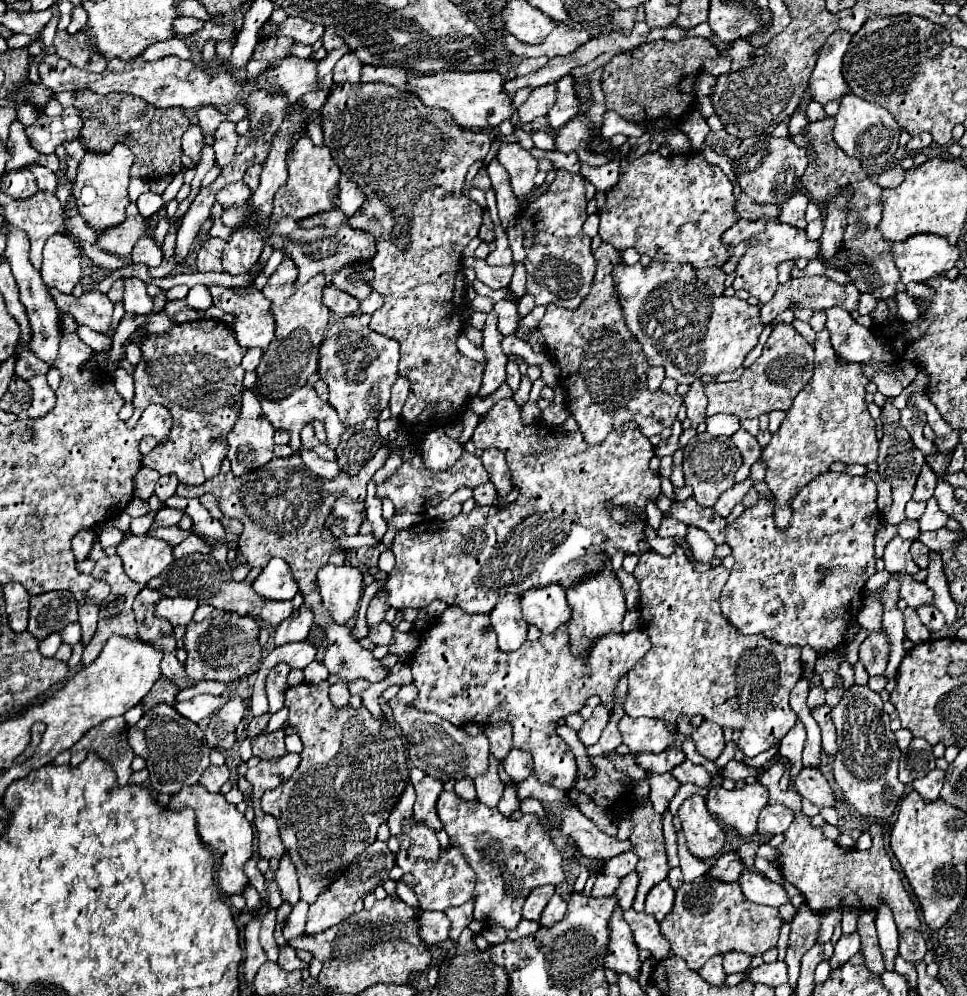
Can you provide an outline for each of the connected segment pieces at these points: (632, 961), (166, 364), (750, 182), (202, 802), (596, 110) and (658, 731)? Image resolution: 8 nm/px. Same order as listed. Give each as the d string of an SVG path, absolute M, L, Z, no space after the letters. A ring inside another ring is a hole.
M616 908L610 920L610 944L604 966L618 974L628 974L632 980L640 978L642 962L638 958L638 948L632 940L632 932L628 924L624 924L620 908Z
M202 318L176 324L168 336L144 340L140 350L142 360L134 370L134 414L126 425L135 427L150 404L166 406L174 420L170 436L144 456L142 462L158 474L176 474L184 484L204 484L220 472L220 464L228 452L226 434L240 414L240 392L244 390L240 360L246 348L236 342L232 330L220 320Z
M754 136L738 146L738 156L732 160L732 170L746 196L758 204L776 204L778 208L796 192L802 190L800 178L808 166L804 148L798 148L792 138Z
M200 784L182 788L170 798L168 808L178 810L178 808L192 808L196 812L196 826L198 826L198 836L200 840L216 854L218 858L218 886L224 890L228 896L230 894L242 894L244 886L248 886L248 880L244 876L244 862L252 856L252 842L254 842L254 832L252 824L246 820L244 814L236 810L234 804L228 804L222 794L212 794Z
M602 68L594 70L592 74L588 74L590 86L592 86L592 108L584 114L584 116L576 116L574 120L570 120L556 136L556 148L560 152L576 152L580 148L588 148L588 140L592 134L600 132L602 126L602 116L606 112L604 106L604 94L600 88L600 76L602 76Z
M624 716L618 726L622 732L624 744L630 748L632 754L662 752L676 742L676 730L670 730L660 720Z

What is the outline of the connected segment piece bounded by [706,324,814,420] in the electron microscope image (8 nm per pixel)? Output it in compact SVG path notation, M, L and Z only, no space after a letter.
M778 324L772 330L762 356L750 368L746 368L738 380L706 384L708 396L706 414L714 416L720 412L728 412L742 420L742 418L758 418L760 414L770 414L774 410L788 412L796 394L810 382L812 370L814 370L814 348L790 324Z

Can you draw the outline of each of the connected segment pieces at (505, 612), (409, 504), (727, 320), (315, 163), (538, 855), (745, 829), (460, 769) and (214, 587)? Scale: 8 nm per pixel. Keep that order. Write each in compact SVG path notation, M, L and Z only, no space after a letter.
M518 594L502 596L496 608L490 612L490 620L492 620L492 628L498 634L498 644L504 652L514 652L526 642L528 624L522 618Z
M420 452L414 454L412 460L402 462L402 466L376 488L376 496L378 498L390 498L396 506L396 514L420 514L424 512L428 506L436 506L442 500L446 500L450 494L454 494L458 488L462 486L470 486L476 488L480 484L488 482L488 472L482 466L482 460L476 458L474 454L462 454L462 458L456 460L456 464L444 472L430 472L424 468L424 462L420 458Z
M622 262L614 268L613 276L624 322L642 344L642 350L648 356L648 364L664 366L666 376L674 378L678 384L692 384L696 378L702 378L706 374L716 376L740 368L748 352L758 344L758 338L764 330L764 324L760 320L760 306L750 306L746 300L738 300L736 296L712 296L706 284L696 278L696 268L692 268L690 264L652 262L648 268L644 268L640 262L634 265Z
M302 136L296 144L292 154L288 156L288 180L280 192L274 196L274 208L268 227L269 232L276 228L276 222L284 216L292 216L294 220L302 220L306 216L312 216L316 212L334 210L332 208L332 192L336 190L336 184L340 180L340 168L330 156L328 146L314 146L308 136Z
M446 790L438 796L436 810L452 846L464 854L464 860L476 872L476 888L472 896L474 918L482 924L498 922L506 930L516 928L528 894L536 886L556 886L564 880L562 854L536 814L524 814L520 820L510 820L496 808L488 808L478 800L462 800L456 792Z
M744 784L734 790L722 786L710 788L706 806L710 814L732 826L740 836L752 836L758 830L760 810L768 804L768 790L760 784Z
M396 698L390 700L390 708L392 708L392 714L394 714L394 720L400 724L402 732L406 734L408 738L408 750L410 750L410 760L416 768L424 770L428 776L436 778L436 780L442 780L442 782L448 782L448 778L452 780L462 780L462 778L476 778L480 774L486 772L488 768L488 736L484 732L480 732L478 736L470 736L464 732L464 728L460 726L454 726L446 720L440 720L438 716L432 716L432 714L426 714L426 712L420 712L418 708L414 708L412 704L400 704Z
M198 552L188 554L180 560L174 560L160 576L156 576L148 582L148 588L154 588L162 596L168 596L168 598L188 596L188 598L200 600L200 604L208 604L208 606L214 606L218 610L236 612L236 614L242 614L242 616L244 614L260 616L266 622L266 626L270 626L272 630L276 630L294 612L294 606L292 606L290 600L286 600L286 602L282 602L282 600L264 600L262 596L256 596L256 592L252 588L252 580L234 582L228 562L218 562L214 556L198 554Z

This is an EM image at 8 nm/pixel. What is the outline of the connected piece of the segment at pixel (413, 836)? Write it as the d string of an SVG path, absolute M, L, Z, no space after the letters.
M414 820L410 824L404 824L404 840L400 842L396 864L404 872L410 872L416 860L436 860L436 856L440 856L436 832Z

